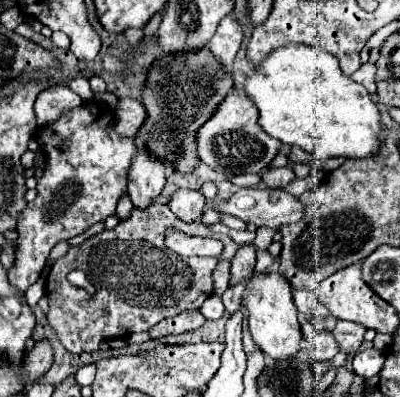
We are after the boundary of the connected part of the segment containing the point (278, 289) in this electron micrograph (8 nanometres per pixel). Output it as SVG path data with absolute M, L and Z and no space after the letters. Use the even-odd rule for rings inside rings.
M266 273L266 275L254 275L248 283L248 289L242 297L242 305L248 311L248 329L256 343L256 347L270 355L272 359L290 359L296 357L300 351L300 323L296 315L296 305L292 299L292 289L280 273Z

